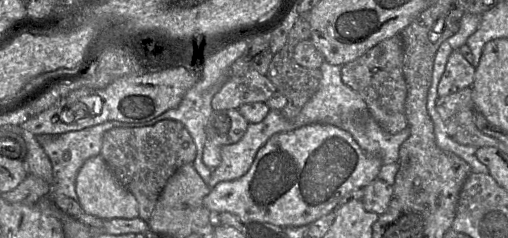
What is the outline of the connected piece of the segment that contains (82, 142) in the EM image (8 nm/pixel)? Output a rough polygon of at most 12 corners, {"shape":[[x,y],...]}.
{"shape":[[112,120],[70,131],[42,147],[53,168],[52,192],[78,201],[77,174],[100,154],[104,133],[137,128]]}

